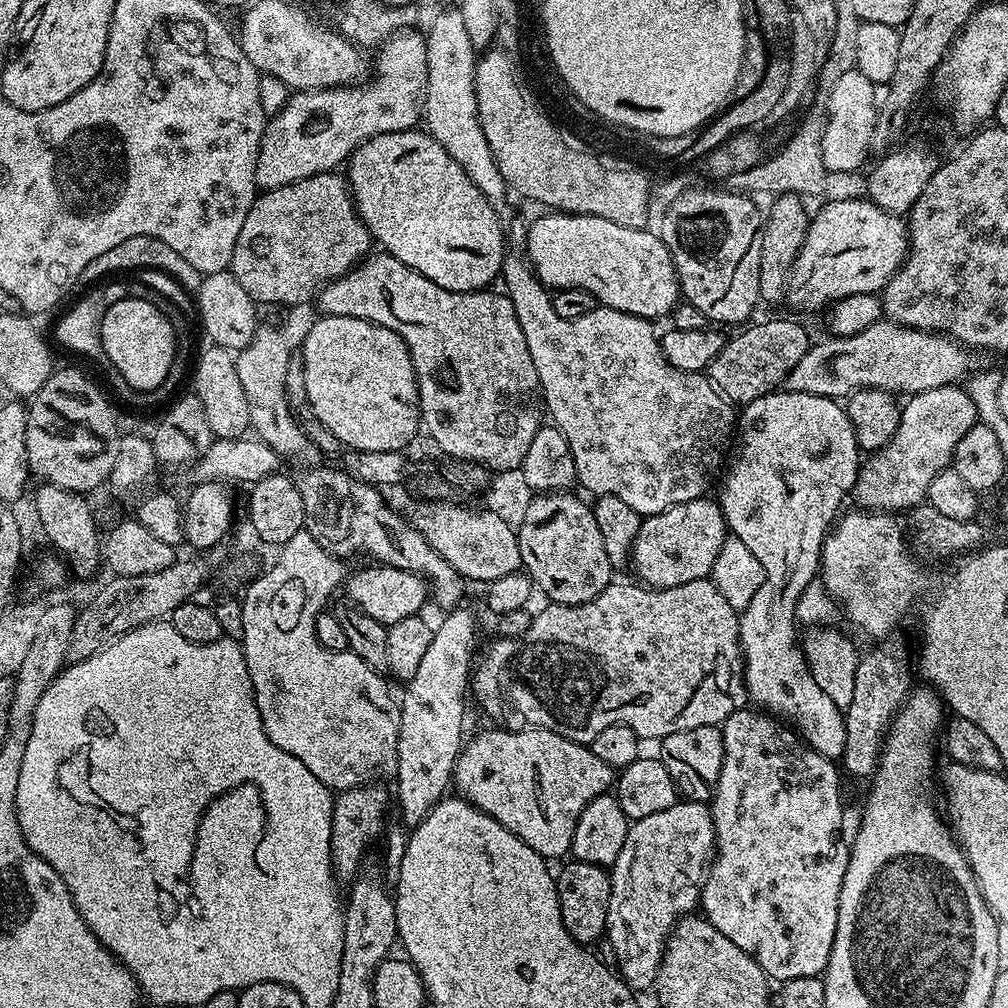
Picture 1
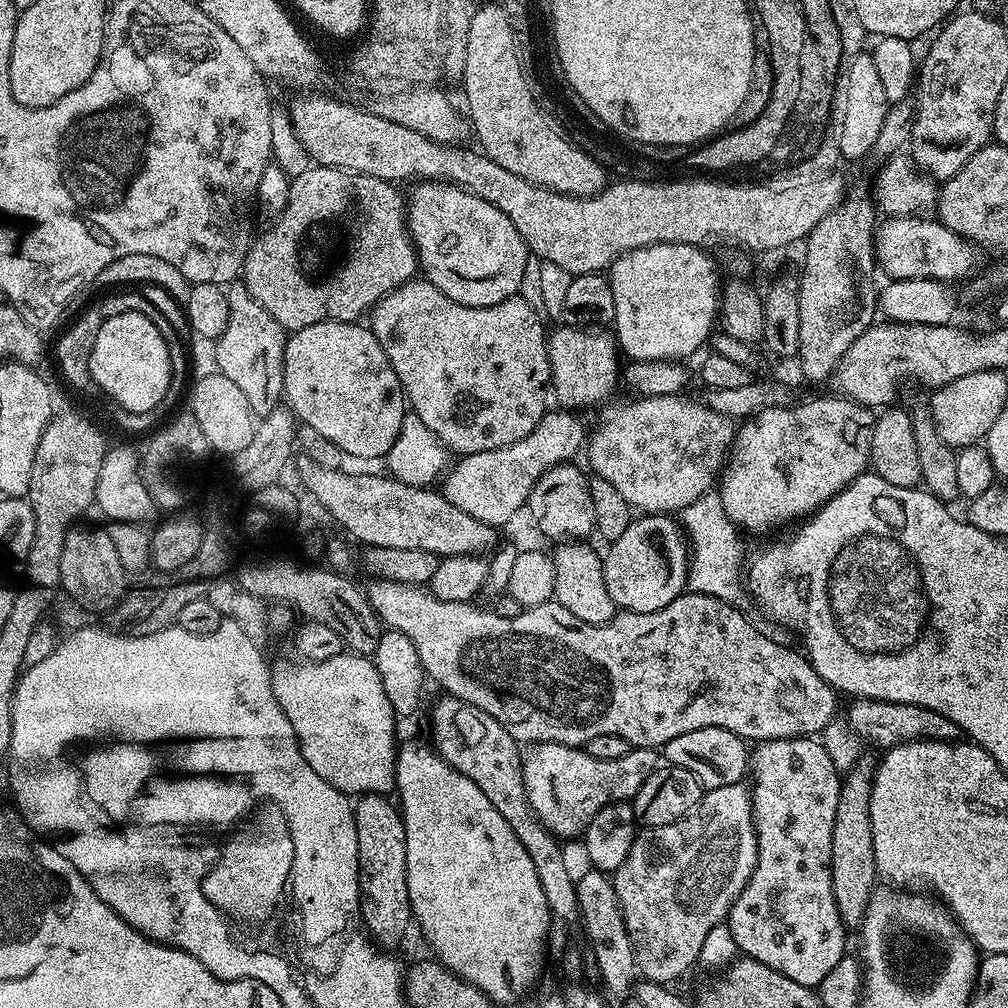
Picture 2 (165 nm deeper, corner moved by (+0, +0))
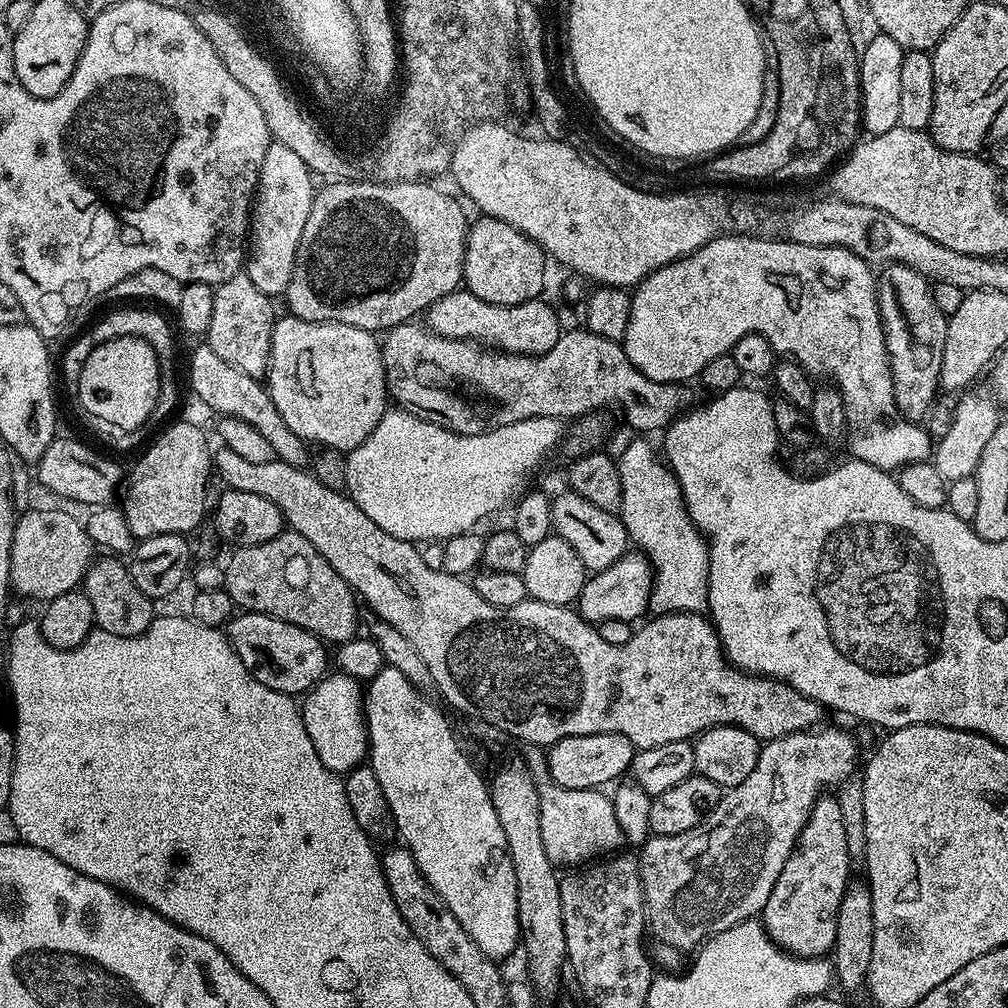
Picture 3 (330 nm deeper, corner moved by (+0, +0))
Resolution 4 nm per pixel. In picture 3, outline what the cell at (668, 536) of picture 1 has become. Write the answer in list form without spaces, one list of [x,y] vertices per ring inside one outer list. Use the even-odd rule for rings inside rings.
[[[639,550],[624,553],[614,566],[589,575],[580,592],[578,611],[589,624],[599,626],[604,620],[627,620],[636,622],[643,612],[649,611],[648,603],[652,594],[652,563]]]

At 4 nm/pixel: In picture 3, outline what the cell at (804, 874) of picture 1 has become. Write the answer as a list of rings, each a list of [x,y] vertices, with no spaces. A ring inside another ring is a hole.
[[[825,794],[816,801],[806,826],[796,839],[796,849],[790,854],[786,866],[782,866],[782,874],[778,874],[778,882],[774,882],[774,890],[770,890],[770,898],[762,913],[764,929],[778,947],[793,956],[815,956],[824,958],[836,947],[836,923],[838,910],[842,906],[842,894],[848,889],[848,839],[846,826],[842,822],[842,810],[839,799],[835,795]]]

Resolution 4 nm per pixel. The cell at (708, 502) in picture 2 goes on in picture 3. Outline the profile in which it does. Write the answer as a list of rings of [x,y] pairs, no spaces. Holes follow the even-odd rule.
[[[632,438],[628,445],[621,450],[616,460],[618,474],[622,478],[622,506],[619,510],[620,521],[626,526],[629,541],[639,551],[647,556],[652,563],[652,594],[649,609],[656,616],[665,616],[671,612],[698,612],[705,611],[708,602],[708,542],[696,529],[696,523],[688,517],[684,505],[684,495],[676,475],[667,463],[655,460],[652,456],[644,456],[652,448],[651,439]]]

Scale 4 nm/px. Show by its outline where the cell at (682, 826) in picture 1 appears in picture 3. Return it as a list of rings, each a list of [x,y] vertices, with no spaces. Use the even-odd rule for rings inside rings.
[[[817,726],[806,732],[767,741],[758,754],[758,766],[750,770],[750,775],[741,784],[727,789],[718,806],[714,806],[710,815],[694,826],[694,830],[669,836],[649,835],[644,841],[638,859],[651,935],[653,932],[662,943],[691,953],[708,937],[717,936],[722,930],[730,930],[736,924],[763,913],[770,890],[774,890],[782,866],[786,866],[790,854],[796,849],[796,839],[806,826],[816,801],[853,775],[855,738],[844,728],[824,727]]]

